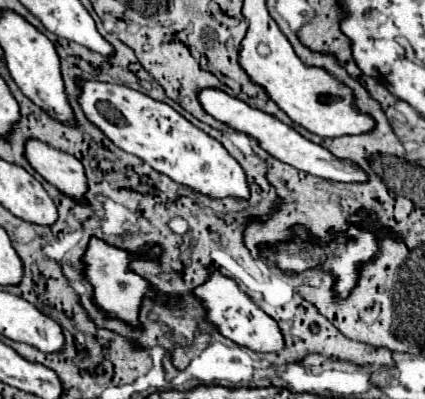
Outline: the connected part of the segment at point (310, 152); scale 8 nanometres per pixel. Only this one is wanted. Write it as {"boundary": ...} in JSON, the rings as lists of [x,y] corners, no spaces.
{"boundary":[[[206,88],[198,94],[200,98],[200,104],[204,106],[204,110],[208,114],[212,114],[216,120],[220,122],[226,122],[230,128],[238,130],[238,132],[244,132],[252,138],[256,138],[260,142],[260,146],[270,152],[274,158],[302,170],[302,172],[308,172],[312,176],[318,176],[318,178],[326,178],[326,180],[334,180],[334,182],[366,182],[368,180],[368,174],[358,168],[358,164],[350,162],[350,160],[340,160],[336,158],[332,152],[328,152],[326,148],[306,140],[304,136],[300,136],[292,126],[276,120],[274,116],[262,112],[262,110],[256,110],[256,108],[250,108],[246,102],[242,100],[236,100],[232,96],[228,96],[226,92],[222,90],[214,90],[214,88]]]}

